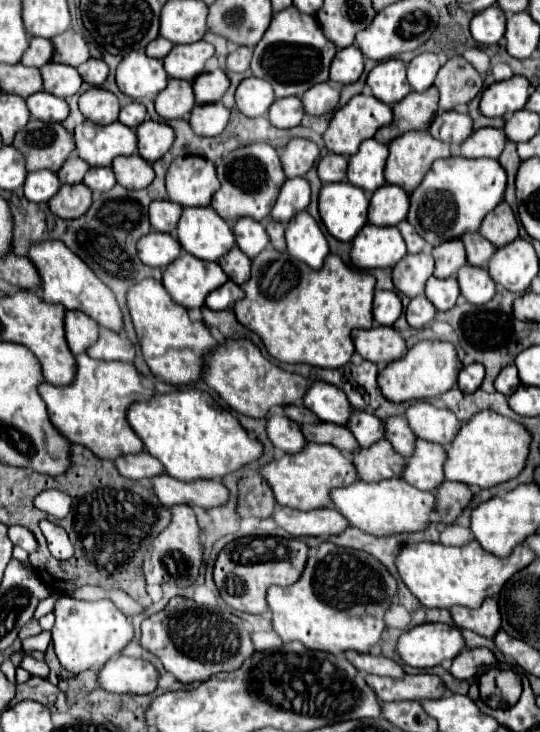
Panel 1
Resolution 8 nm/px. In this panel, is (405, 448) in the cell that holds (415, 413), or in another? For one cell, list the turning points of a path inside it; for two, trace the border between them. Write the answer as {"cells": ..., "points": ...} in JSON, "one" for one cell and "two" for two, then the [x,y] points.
{"cells":"two","points":[[404,415],[404,418],[406,418],[406,420],[408,421],[408,424],[410,425],[412,432],[417,436],[417,439]]}

